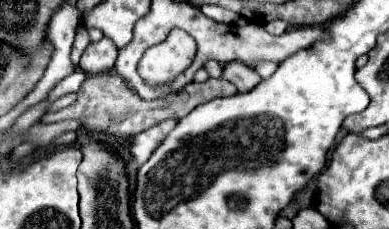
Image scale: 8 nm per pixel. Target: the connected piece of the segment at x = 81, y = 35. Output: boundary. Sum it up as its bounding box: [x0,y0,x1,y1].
[71,25,90,66]

